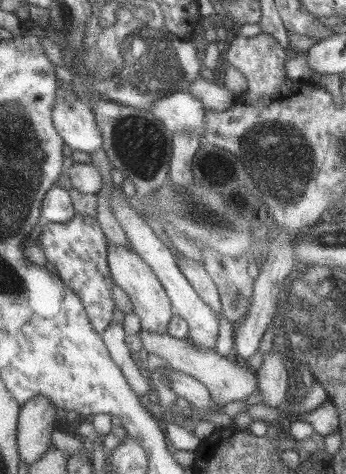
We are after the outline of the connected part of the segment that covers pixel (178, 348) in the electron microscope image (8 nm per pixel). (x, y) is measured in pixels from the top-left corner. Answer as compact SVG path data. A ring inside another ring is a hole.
M141 330L140 334L147 352L161 357L167 366L202 381L209 388L211 401L214 401L216 405L223 405L230 401L243 401L251 393L257 393L254 369L249 365L242 363L242 366L239 364L237 366L237 361L231 362L229 357L221 356L213 350L201 350L190 340L177 338L169 333L159 335L159 332Z

